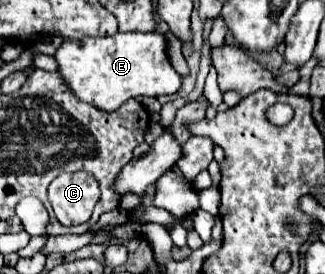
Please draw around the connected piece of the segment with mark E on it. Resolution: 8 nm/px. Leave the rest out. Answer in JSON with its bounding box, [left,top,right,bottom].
[54,31,180,111]

